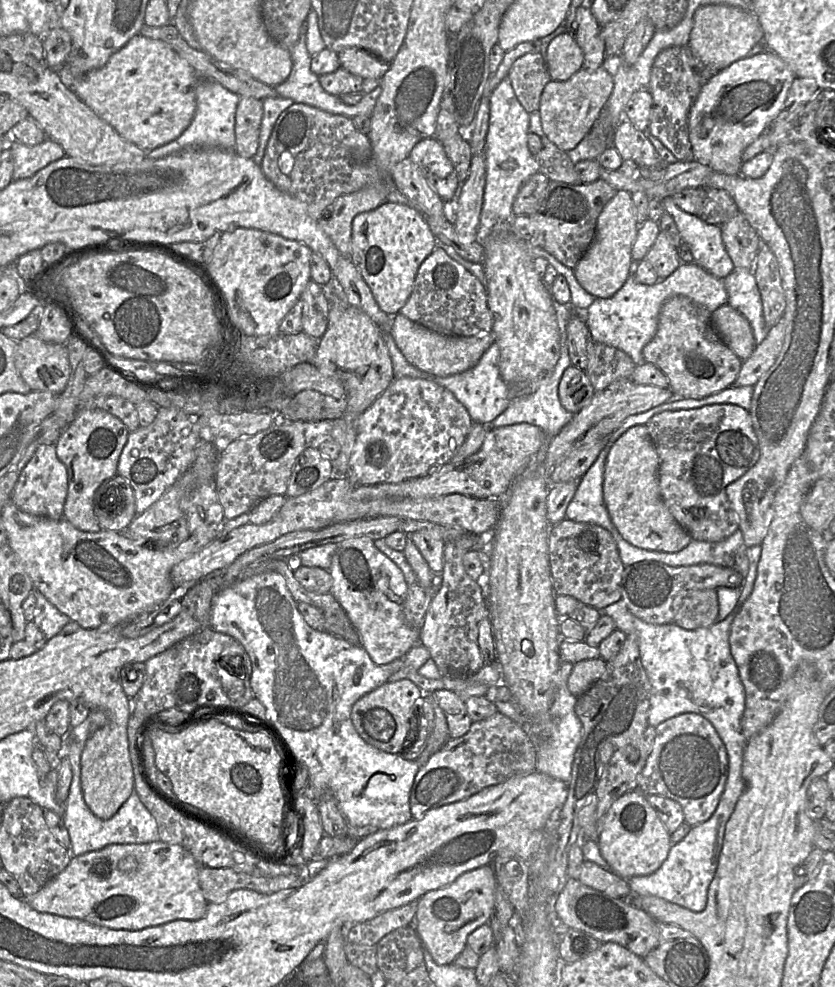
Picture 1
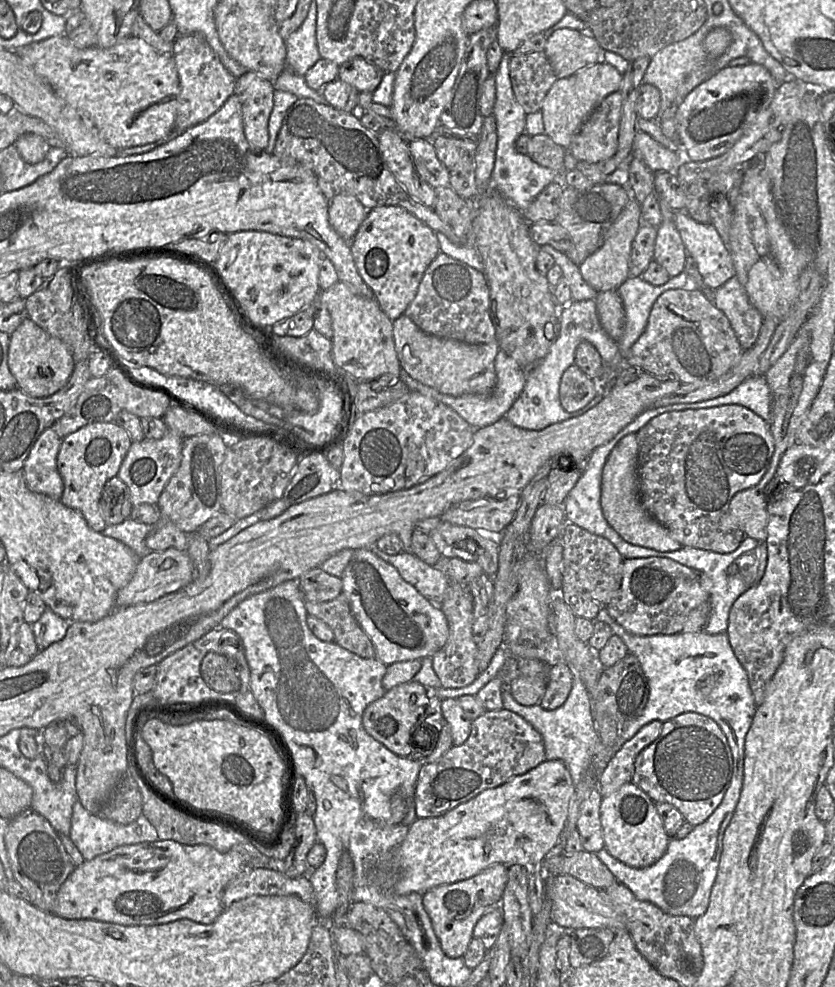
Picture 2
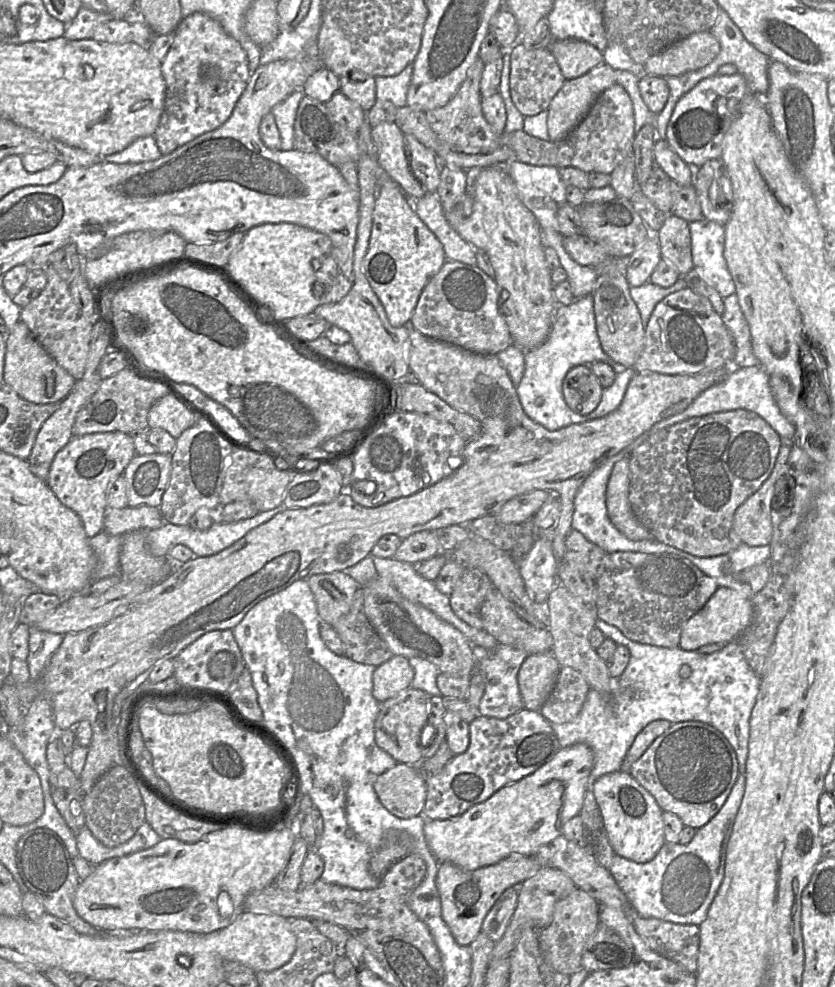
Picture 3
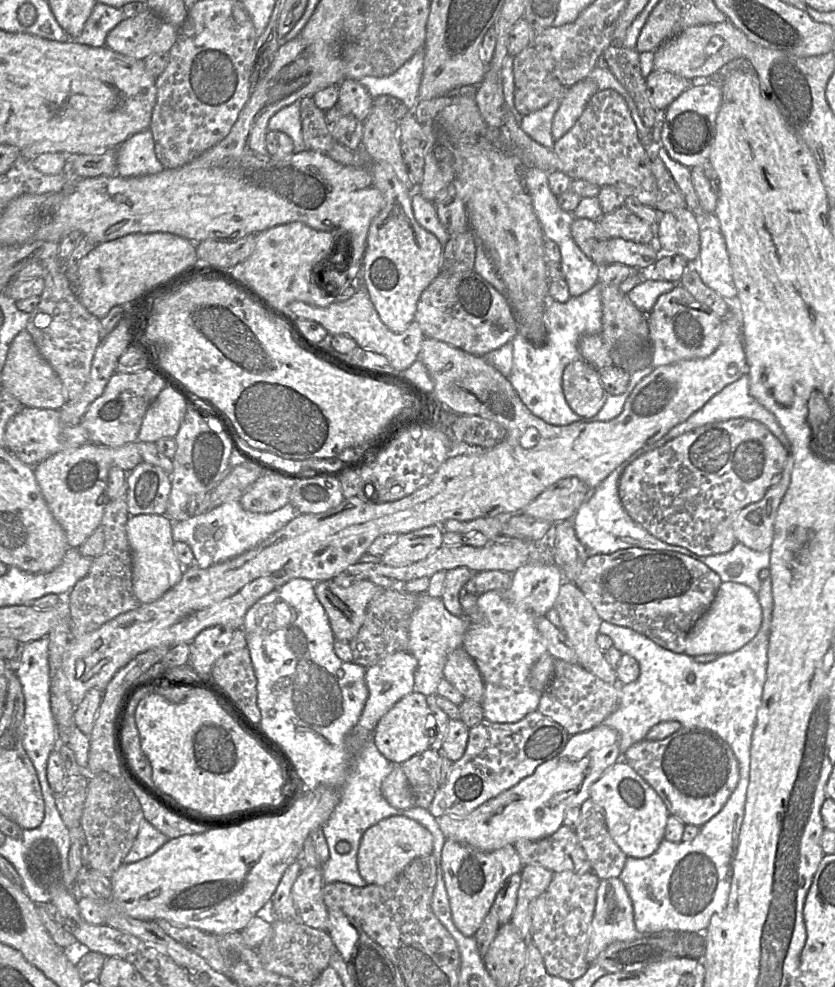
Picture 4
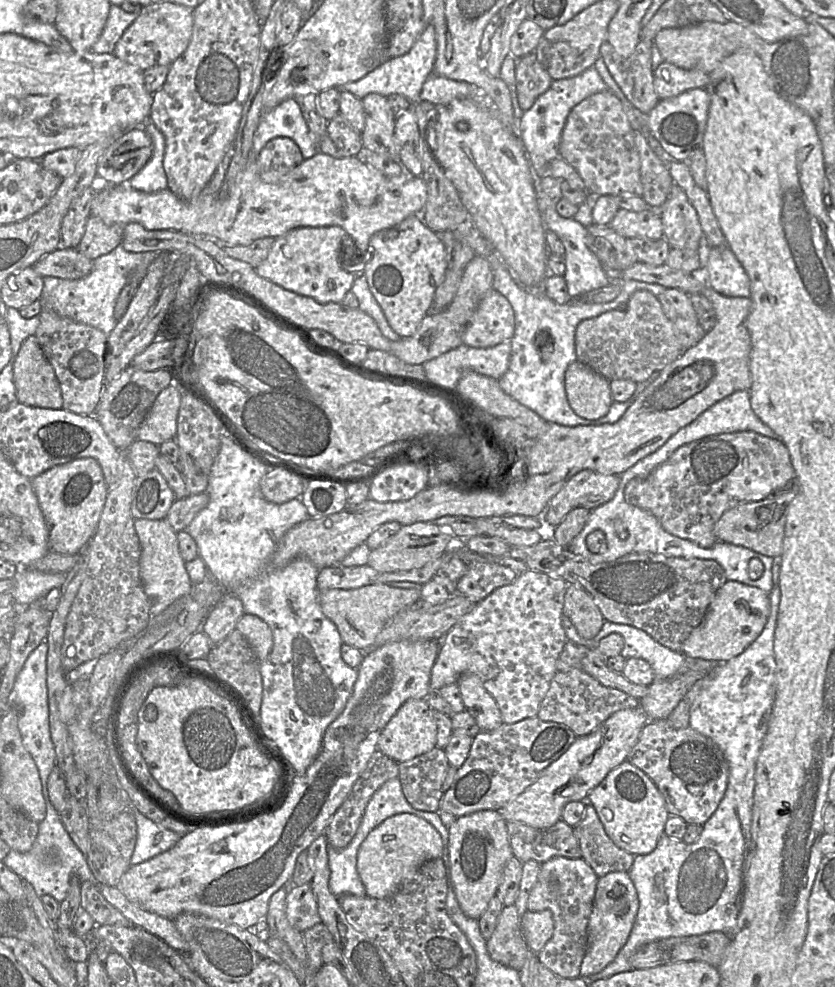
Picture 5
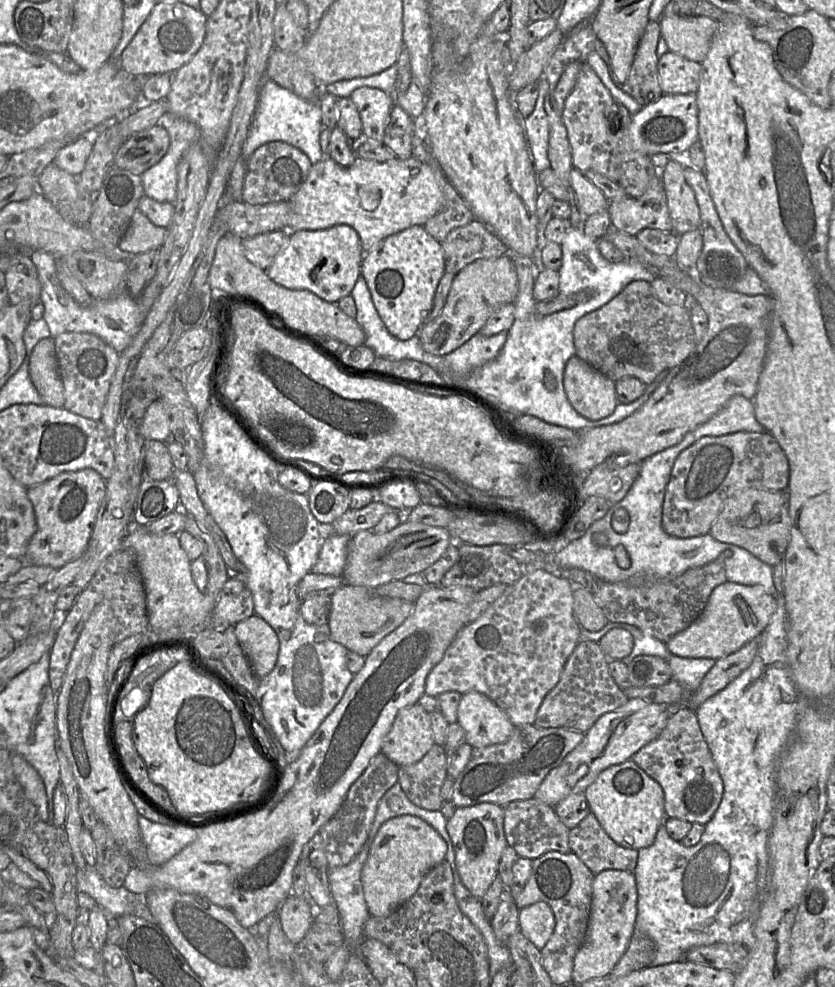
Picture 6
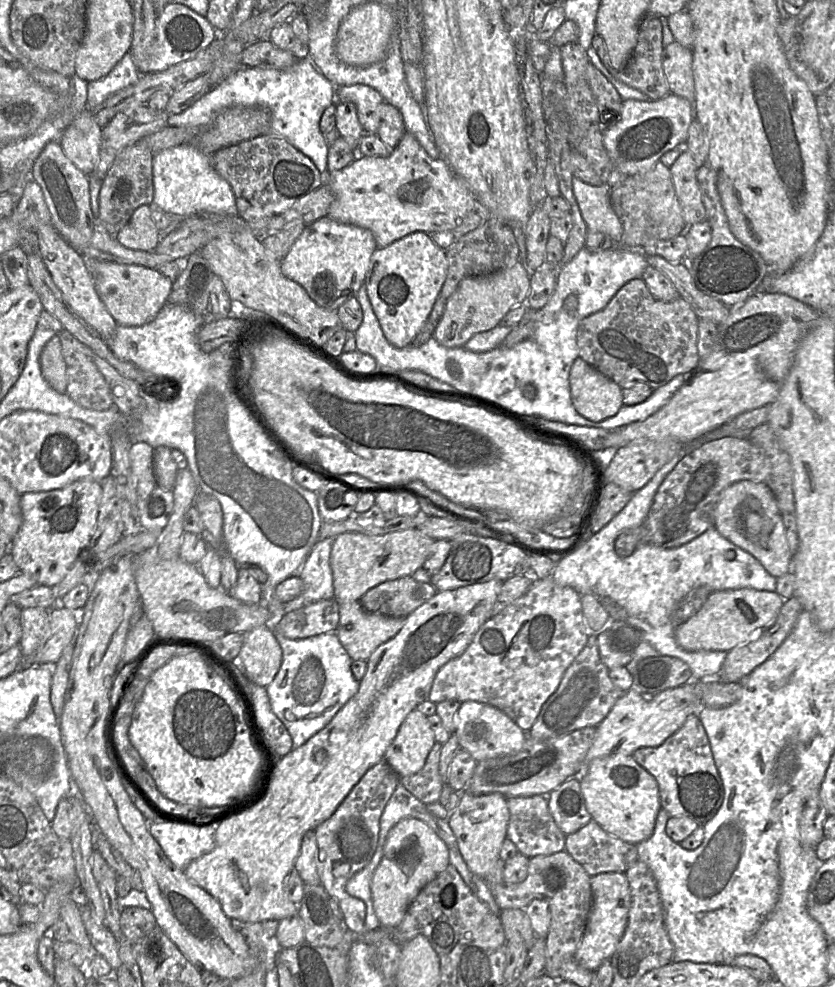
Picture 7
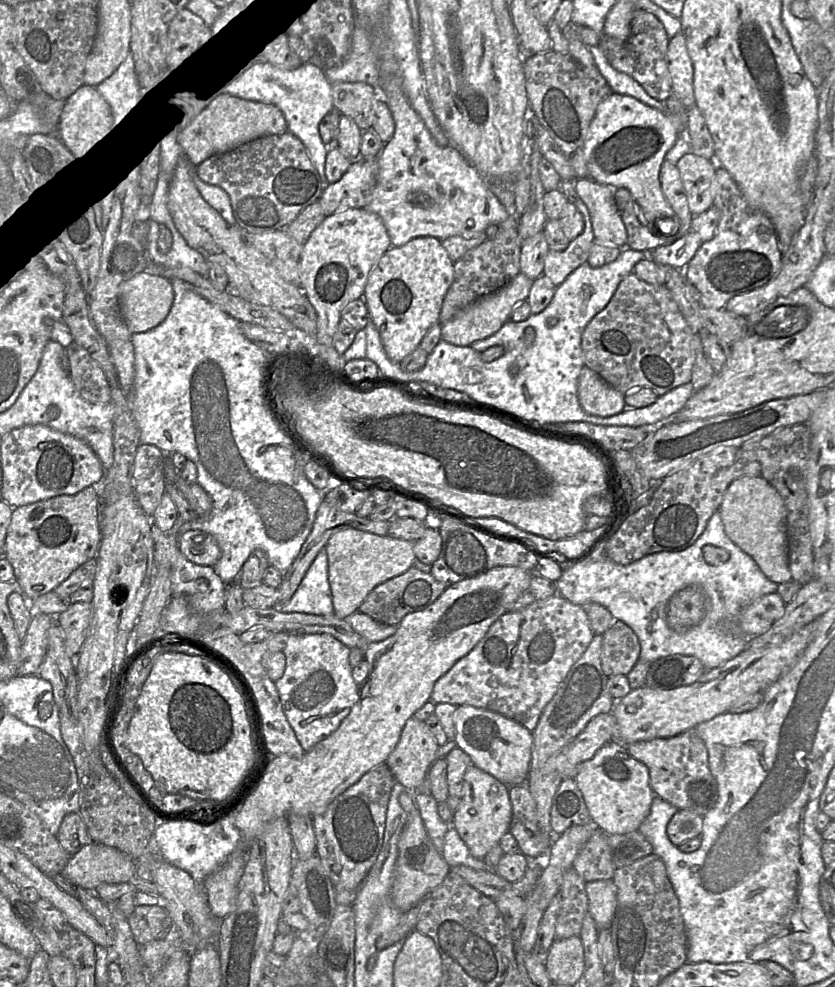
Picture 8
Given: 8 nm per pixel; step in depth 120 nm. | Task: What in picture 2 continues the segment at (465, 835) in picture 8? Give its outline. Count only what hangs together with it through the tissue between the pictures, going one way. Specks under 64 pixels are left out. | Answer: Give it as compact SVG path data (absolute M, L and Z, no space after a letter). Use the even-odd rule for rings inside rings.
M580 851L573 855L548 855L544 859L544 873L569 874L598 890L604 891L618 882L595 853ZM493 864L467 880L432 888L423 895L424 908L446 956L463 957L476 923L486 912L500 906L508 880L507 866L510 865Z

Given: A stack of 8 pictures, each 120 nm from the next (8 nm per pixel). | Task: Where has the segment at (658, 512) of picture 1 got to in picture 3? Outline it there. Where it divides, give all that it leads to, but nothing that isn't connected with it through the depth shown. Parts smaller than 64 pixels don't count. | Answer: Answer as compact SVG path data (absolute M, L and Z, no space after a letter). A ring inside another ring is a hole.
M629 457L618 461L606 489L606 507L613 525L631 540L655 539L636 519L629 503Z

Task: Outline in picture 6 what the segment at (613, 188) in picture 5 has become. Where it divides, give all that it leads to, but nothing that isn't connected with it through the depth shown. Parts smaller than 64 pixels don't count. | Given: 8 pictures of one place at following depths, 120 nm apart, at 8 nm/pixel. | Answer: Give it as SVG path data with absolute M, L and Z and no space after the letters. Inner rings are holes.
M584 62L576 84L565 100L562 111L573 167L581 173L589 170L595 171L615 183L618 183L622 177L619 158L613 155L612 148L612 136L619 130L621 123L617 103L595 71Z

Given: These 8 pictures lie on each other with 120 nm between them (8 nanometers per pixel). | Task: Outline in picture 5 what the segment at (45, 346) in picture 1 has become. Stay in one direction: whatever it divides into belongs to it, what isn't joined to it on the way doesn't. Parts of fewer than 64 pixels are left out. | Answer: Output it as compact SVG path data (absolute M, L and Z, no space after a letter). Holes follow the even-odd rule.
M35 336L27 337L15 356L13 382L18 403L53 410L63 408L60 384Z

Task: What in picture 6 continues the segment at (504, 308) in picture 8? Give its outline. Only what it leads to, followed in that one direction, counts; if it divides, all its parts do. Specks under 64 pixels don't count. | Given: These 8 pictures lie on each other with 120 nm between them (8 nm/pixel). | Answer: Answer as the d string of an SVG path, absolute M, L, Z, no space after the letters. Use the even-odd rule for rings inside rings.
M510 252L498 258L476 260L454 277L440 315L428 324L423 324L416 335L419 336L425 351L445 356L479 333L502 305L514 303L518 291L516 265Z

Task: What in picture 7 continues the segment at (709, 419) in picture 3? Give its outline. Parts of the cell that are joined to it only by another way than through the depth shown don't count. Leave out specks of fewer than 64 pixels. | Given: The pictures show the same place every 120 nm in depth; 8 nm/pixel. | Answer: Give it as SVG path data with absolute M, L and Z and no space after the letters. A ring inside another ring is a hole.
M725 437L702 444L663 480L643 524L616 538L616 554L628 557L643 544L676 548L690 542L714 525L716 504L729 485L741 480L766 483L769 473L770 463L764 452L747 438Z

